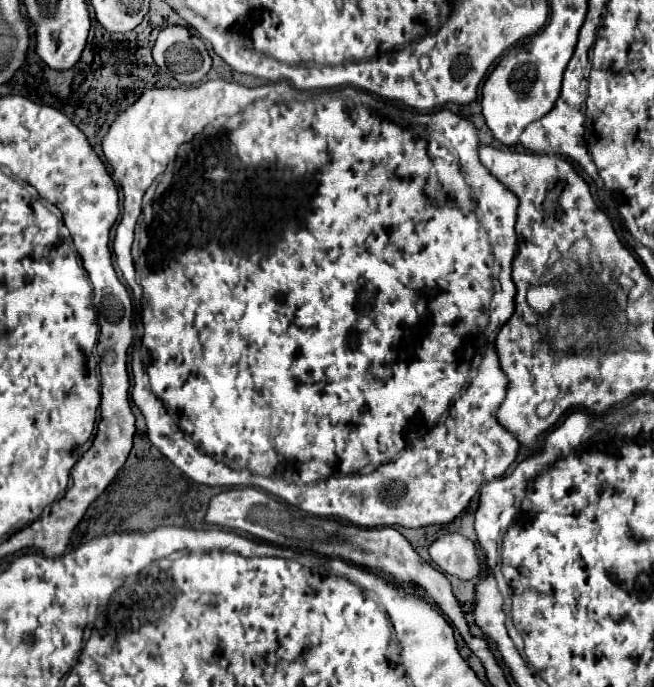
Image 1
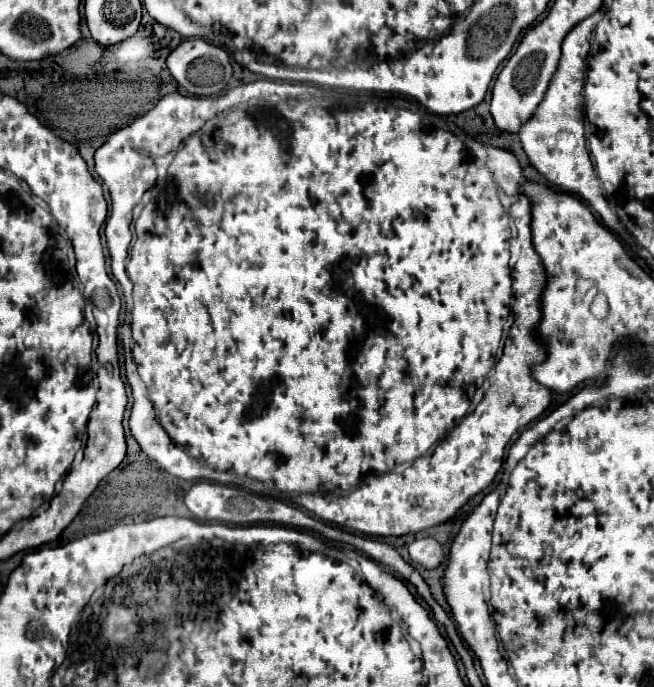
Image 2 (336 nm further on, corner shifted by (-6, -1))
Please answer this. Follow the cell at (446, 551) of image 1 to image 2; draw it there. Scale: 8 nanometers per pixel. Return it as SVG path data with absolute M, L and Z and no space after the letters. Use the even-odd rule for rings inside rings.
M421 538L421 540L411 542L409 554L411 554L413 562L417 562L425 568L437 568L445 560L443 548L439 546L439 542L435 538Z

